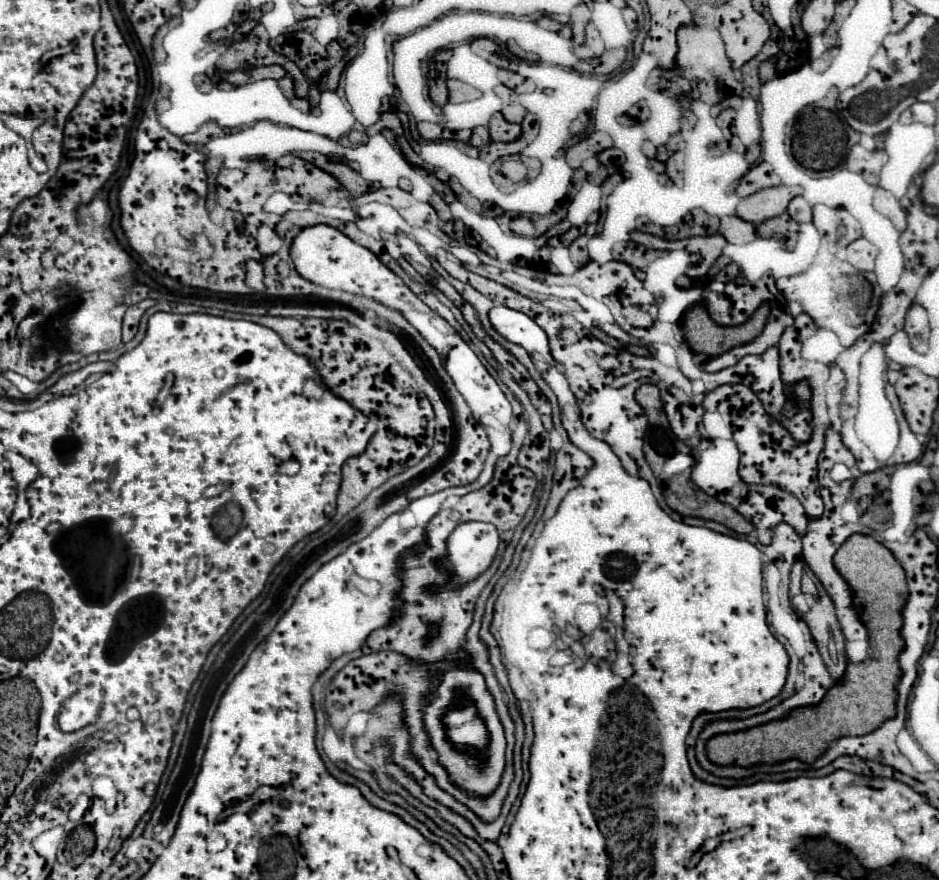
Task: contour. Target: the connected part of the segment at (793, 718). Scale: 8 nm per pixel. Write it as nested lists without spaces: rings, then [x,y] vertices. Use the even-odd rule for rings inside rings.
[[[853,534],[835,554],[835,568],[841,572],[841,576],[849,582],[849,586],[855,590],[855,602],[863,606],[863,622],[869,628],[869,700],[865,700],[865,660],[861,664],[849,664],[847,672],[841,682],[837,682],[825,696],[829,696],[829,704],[825,708],[797,708],[791,712],[787,720],[775,720],[757,728],[751,728],[747,732],[733,732],[733,734],[719,734],[707,742],[707,756],[713,764],[721,766],[753,766],[753,764],[777,764],[785,760],[801,760],[801,762],[815,762],[829,746],[831,740],[837,740],[837,736],[861,736],[861,732],[869,734],[875,728],[881,726],[881,722],[889,720],[895,714],[895,702],[897,702],[897,682],[901,678],[901,668],[897,664],[897,656],[901,654],[901,648],[905,648],[905,642],[901,640],[901,608],[905,604],[907,582],[905,582],[905,570],[895,560],[895,556],[885,548],[881,542],[877,542],[871,536]]]

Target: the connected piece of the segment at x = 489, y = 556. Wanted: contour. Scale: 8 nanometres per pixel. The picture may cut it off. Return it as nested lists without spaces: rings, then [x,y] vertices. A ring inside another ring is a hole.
[[[465,522],[459,524],[447,538],[449,556],[441,562],[443,568],[453,572],[449,588],[461,586],[483,574],[497,552],[499,534],[493,524]]]

